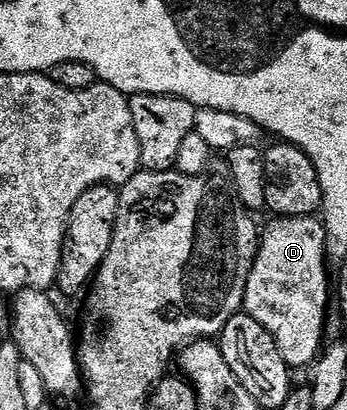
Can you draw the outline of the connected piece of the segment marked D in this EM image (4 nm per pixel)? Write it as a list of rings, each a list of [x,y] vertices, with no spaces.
[[[287,215],[272,221],[264,224],[259,235],[243,311],[271,333],[288,367],[309,369],[323,350],[325,306],[329,303],[331,263],[325,254],[325,224],[312,215]]]

